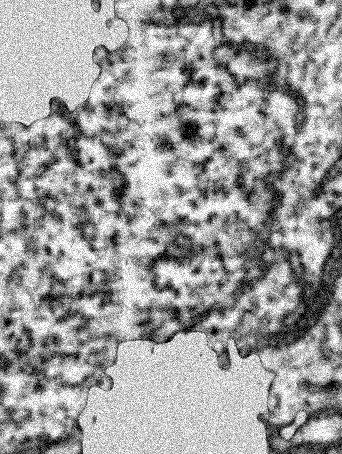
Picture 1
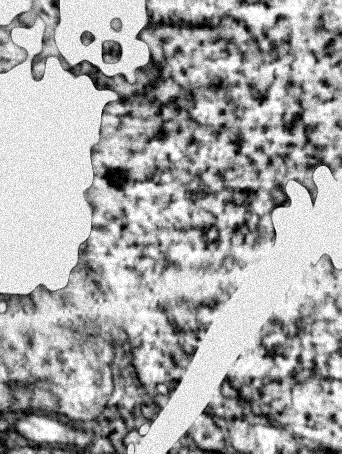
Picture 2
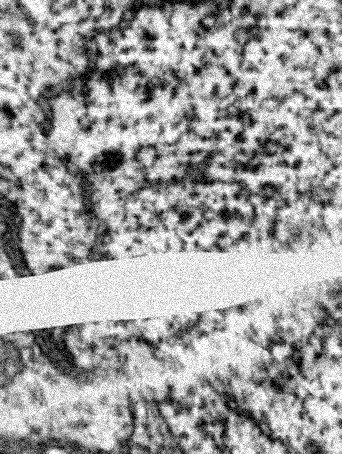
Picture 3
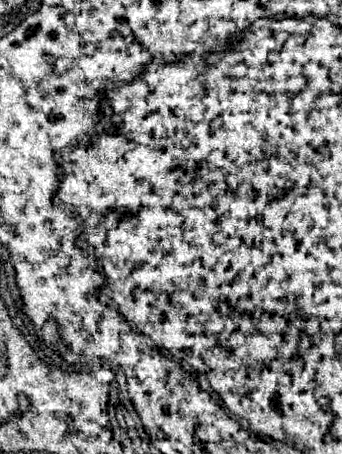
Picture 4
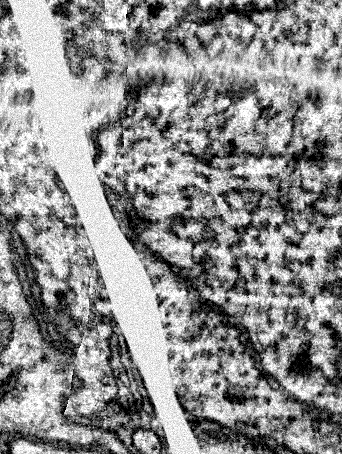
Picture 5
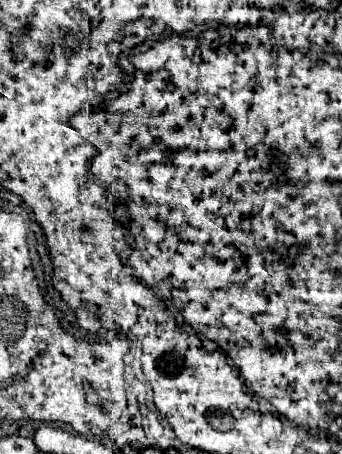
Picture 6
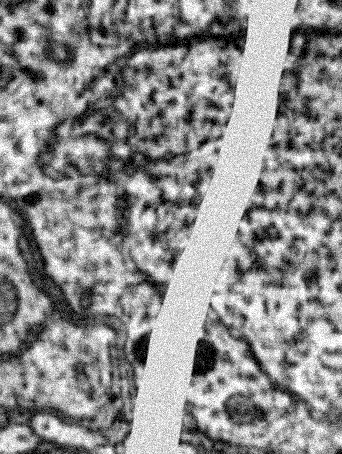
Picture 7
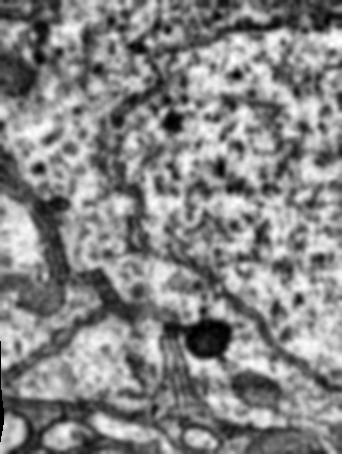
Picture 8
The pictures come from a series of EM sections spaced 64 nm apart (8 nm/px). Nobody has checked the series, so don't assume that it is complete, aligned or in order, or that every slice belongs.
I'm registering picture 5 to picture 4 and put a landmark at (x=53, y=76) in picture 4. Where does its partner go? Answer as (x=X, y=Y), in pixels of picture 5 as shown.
(x=78, y=51)

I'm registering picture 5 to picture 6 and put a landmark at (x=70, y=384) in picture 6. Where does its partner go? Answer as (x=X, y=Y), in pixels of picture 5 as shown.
(x=49, y=395)

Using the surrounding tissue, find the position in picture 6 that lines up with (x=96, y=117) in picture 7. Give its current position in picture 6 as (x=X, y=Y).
(x=112, y=108)

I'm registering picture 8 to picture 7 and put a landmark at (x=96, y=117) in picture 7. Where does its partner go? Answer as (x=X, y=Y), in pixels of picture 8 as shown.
(x=134, y=110)

